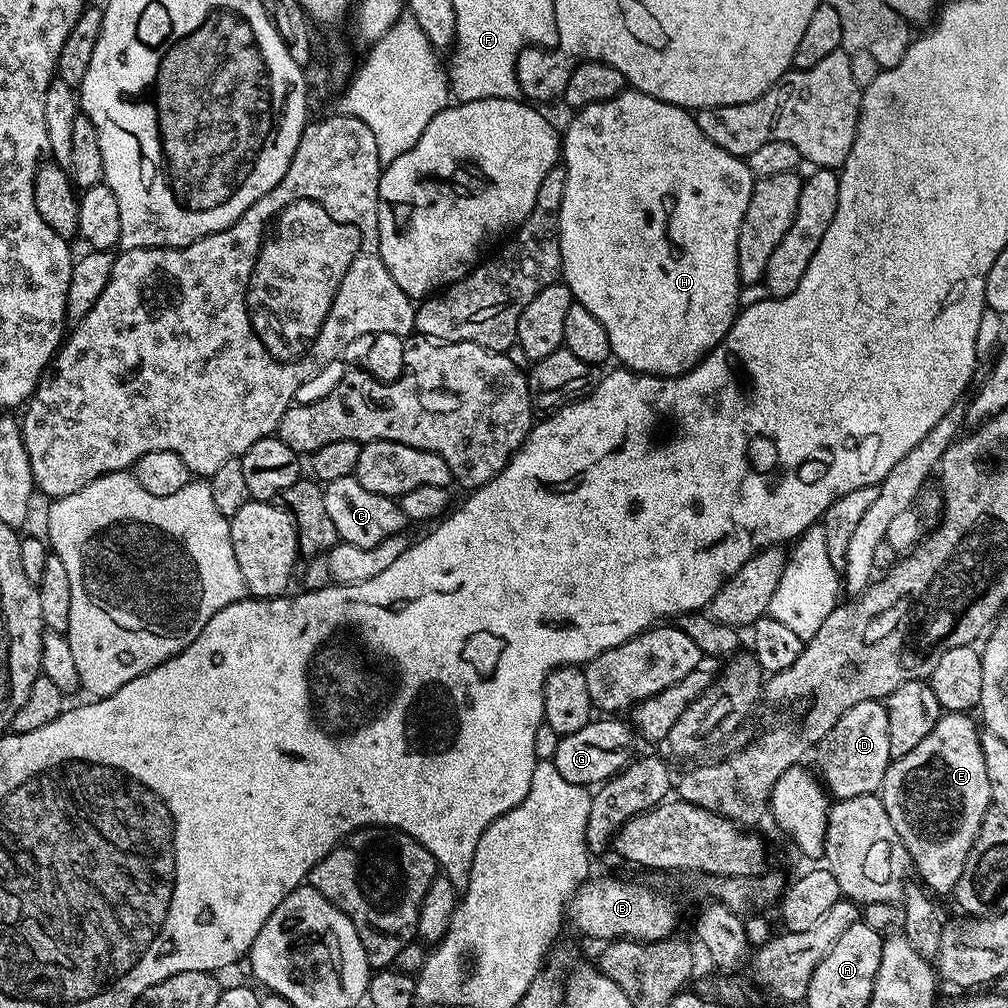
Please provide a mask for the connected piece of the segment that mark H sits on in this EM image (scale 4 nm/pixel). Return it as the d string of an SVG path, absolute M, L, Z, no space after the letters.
M625 90L606 102L598 102L597 104L591 104L579 109L573 116L576 117L569 122L568 129L563 129L562 132L562 163L566 170L566 194L562 198L562 210L560 211L560 249L562 250L563 283L567 284L568 289L572 291L573 301L586 306L586 310L590 310L590 314L594 314L594 318L598 318L598 322L602 322L602 327L604 327L606 335L610 338L612 356L615 359L620 359L619 363L627 368L629 372L642 372L646 376L667 376L669 378L686 374L694 366L698 366L701 360L713 348L719 346L722 338L730 330L730 326L736 321L738 309L741 307L740 289L742 285L740 283L740 275L738 274L738 230L742 230L742 218L746 218L746 205L750 203L750 194L752 193L754 183L752 172L748 169L747 159L722 150L722 146L714 146L714 142L710 142L710 138L706 138L706 134L702 134L702 130L698 130L696 117L689 109L667 104L658 98L646 95L644 92Z

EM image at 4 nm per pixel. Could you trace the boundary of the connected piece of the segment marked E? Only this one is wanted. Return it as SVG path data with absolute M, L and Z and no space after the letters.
M963 712L941 715L934 730L910 754L893 759L880 784L879 798L906 846L911 867L924 879L923 887L933 893L955 889L982 818L993 807L980 745L981 729L972 718Z

